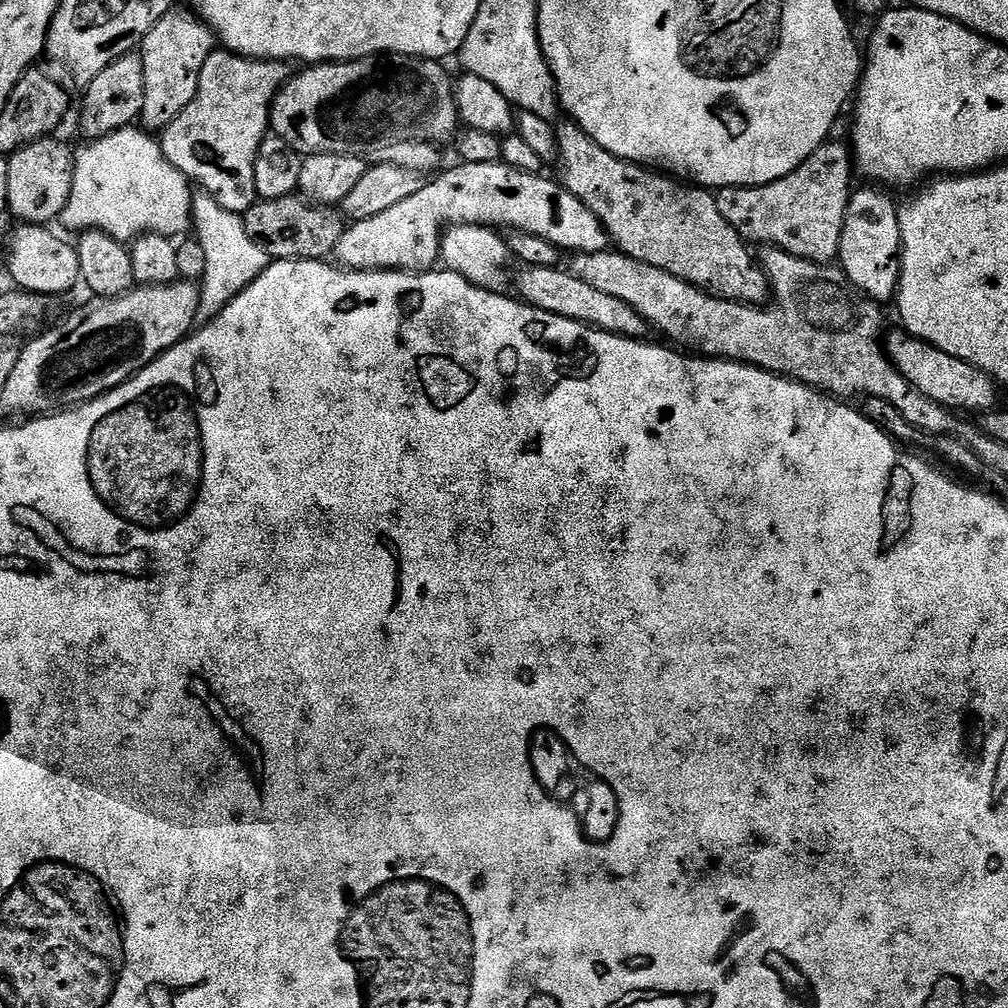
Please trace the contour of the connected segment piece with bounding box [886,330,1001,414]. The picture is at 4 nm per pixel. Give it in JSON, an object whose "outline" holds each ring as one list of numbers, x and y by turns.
{"outline":[[903,330,891,332,889,331,886,336,888,359,902,374,902,378,906,378,910,386,926,394,926,398,938,402,944,408,951,408,957,414,972,414,968,412,983,414,993,411,1001,403,999,402,1001,389,990,374,978,370,970,362,962,362,946,354,946,350,938,350,938,346,919,340,909,332]]}

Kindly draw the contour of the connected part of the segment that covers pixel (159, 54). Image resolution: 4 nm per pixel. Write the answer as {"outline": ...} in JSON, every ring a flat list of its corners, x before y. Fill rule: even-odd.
{"outline":[[177,6,167,12,154,30,146,34,138,49,144,79,139,123,152,134,163,133,170,122,174,122,174,118,194,102,194,94,198,94,198,78,202,78,202,66,206,66,206,58,210,58,218,44,211,28,195,12,184,8]]}

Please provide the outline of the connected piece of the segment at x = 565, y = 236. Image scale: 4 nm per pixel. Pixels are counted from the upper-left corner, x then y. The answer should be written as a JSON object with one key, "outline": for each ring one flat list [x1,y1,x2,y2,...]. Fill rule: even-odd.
{"outline":[[457,163,457,168,449,172,441,171,429,182,421,183,418,194,410,194,402,202,390,206,390,210,382,210,382,214,374,214,374,218,357,220,345,227,338,238,334,260,339,267,354,272,411,272,419,274,437,267,440,260,440,242,442,230,455,228,458,224,475,224,479,228,503,230,544,238,554,247,568,254,598,254,609,247,608,231,594,218,594,214,574,194,570,194,563,183,555,179,547,180,544,174,526,174,514,170,509,164]]}

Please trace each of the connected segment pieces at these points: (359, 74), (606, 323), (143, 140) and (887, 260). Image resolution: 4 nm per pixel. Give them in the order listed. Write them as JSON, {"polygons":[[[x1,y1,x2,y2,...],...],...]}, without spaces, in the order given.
{"polygons":[[[381,54,360,60,338,60,313,64,305,72,297,71,292,81,276,95,270,111,270,128,301,157,314,154,354,154,364,156,381,144,418,142,444,146,457,135,460,116,456,112,453,77,448,77,439,60,422,60,418,56]],[[527,266,519,269,520,277,515,277,514,288,518,293,519,299,525,304,529,304,531,308,538,310,546,310,546,314,554,314,562,318,570,318,579,324,587,324,589,328,597,328,600,332,609,332,615,336,625,336,630,340,639,340,650,332,650,326,635,312,630,306,626,306,624,302,618,302,618,298,610,298,608,294,602,294,602,290,594,290,594,286,587,285,582,282,582,278,572,275,571,271,560,268,530,268]],[[133,126,120,128,116,132,111,132,109,136,102,137,101,140,93,140,83,146,85,148,81,152,77,151,74,156,76,162,74,186,70,202,66,202,62,217,62,223,66,227,73,228,76,234,83,234,89,230,104,232,105,235,121,242,135,241,137,236,149,232,176,238,189,231,194,192,190,187,190,181,164,157,164,149,159,139]],[[872,186,864,187,868,188,857,187,848,200,838,264,859,292,877,302,891,301,900,287,901,246,898,204,887,196,889,195,887,191,877,190]]]}

